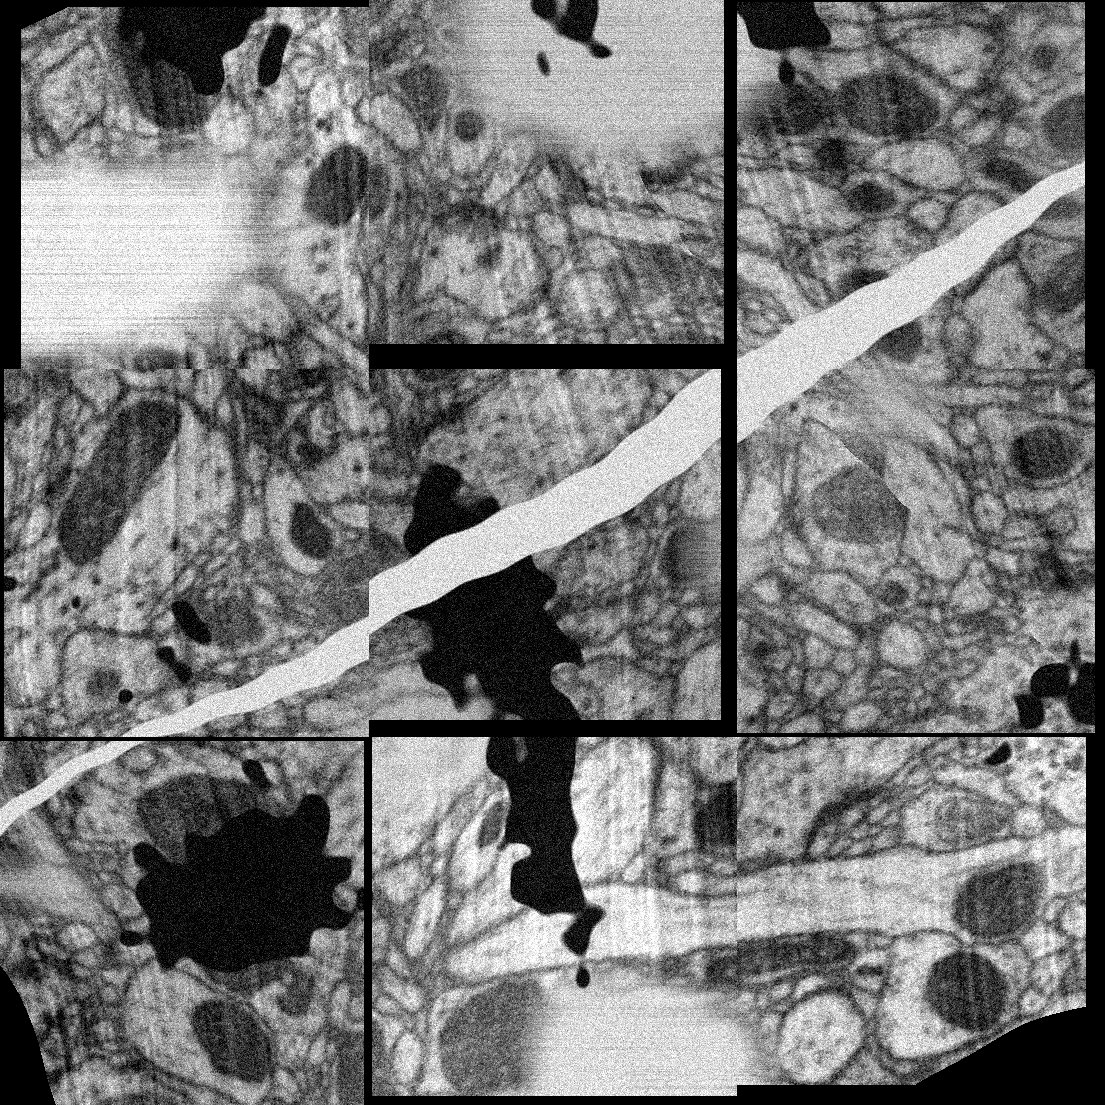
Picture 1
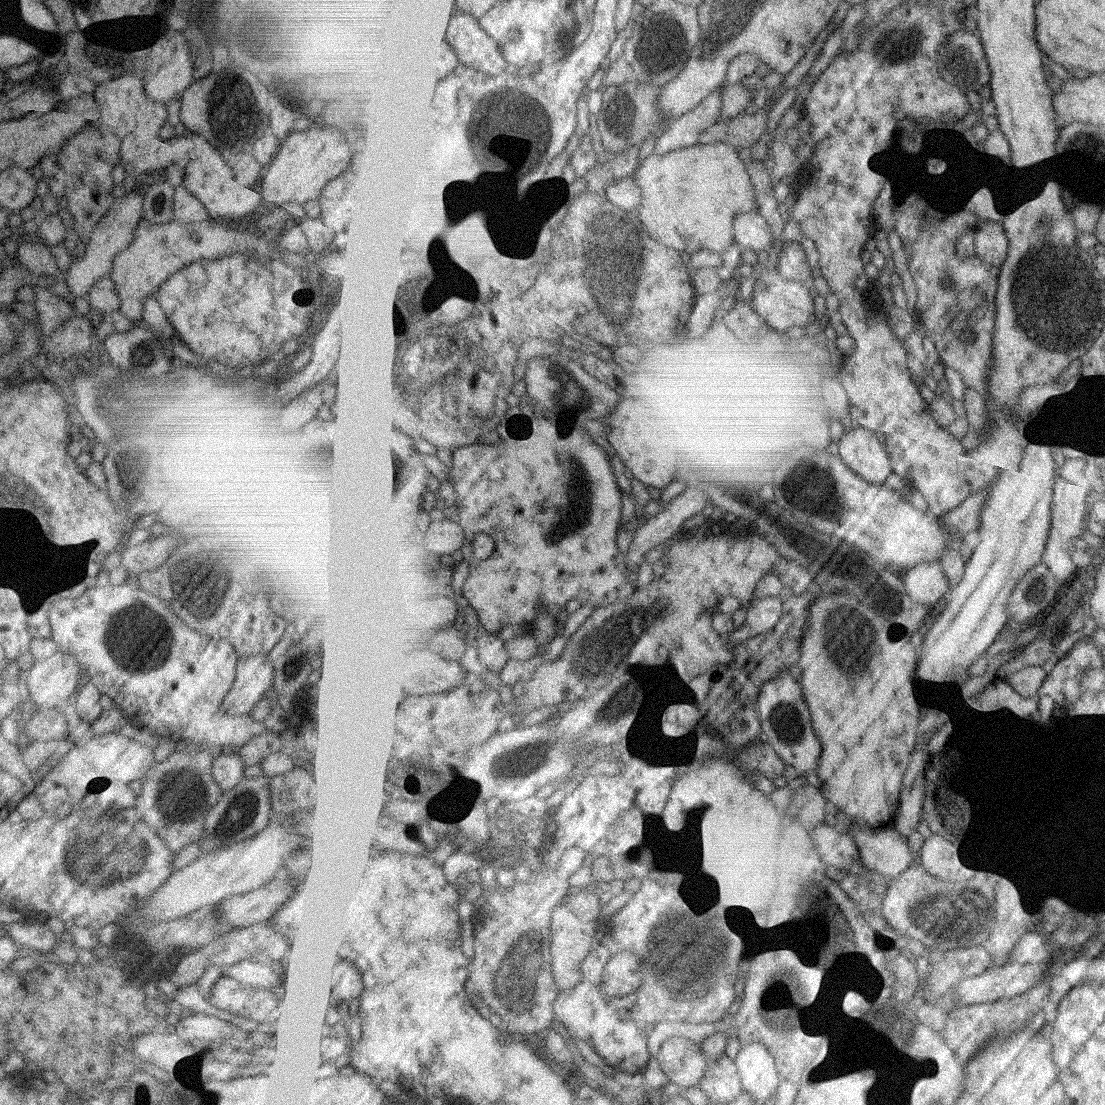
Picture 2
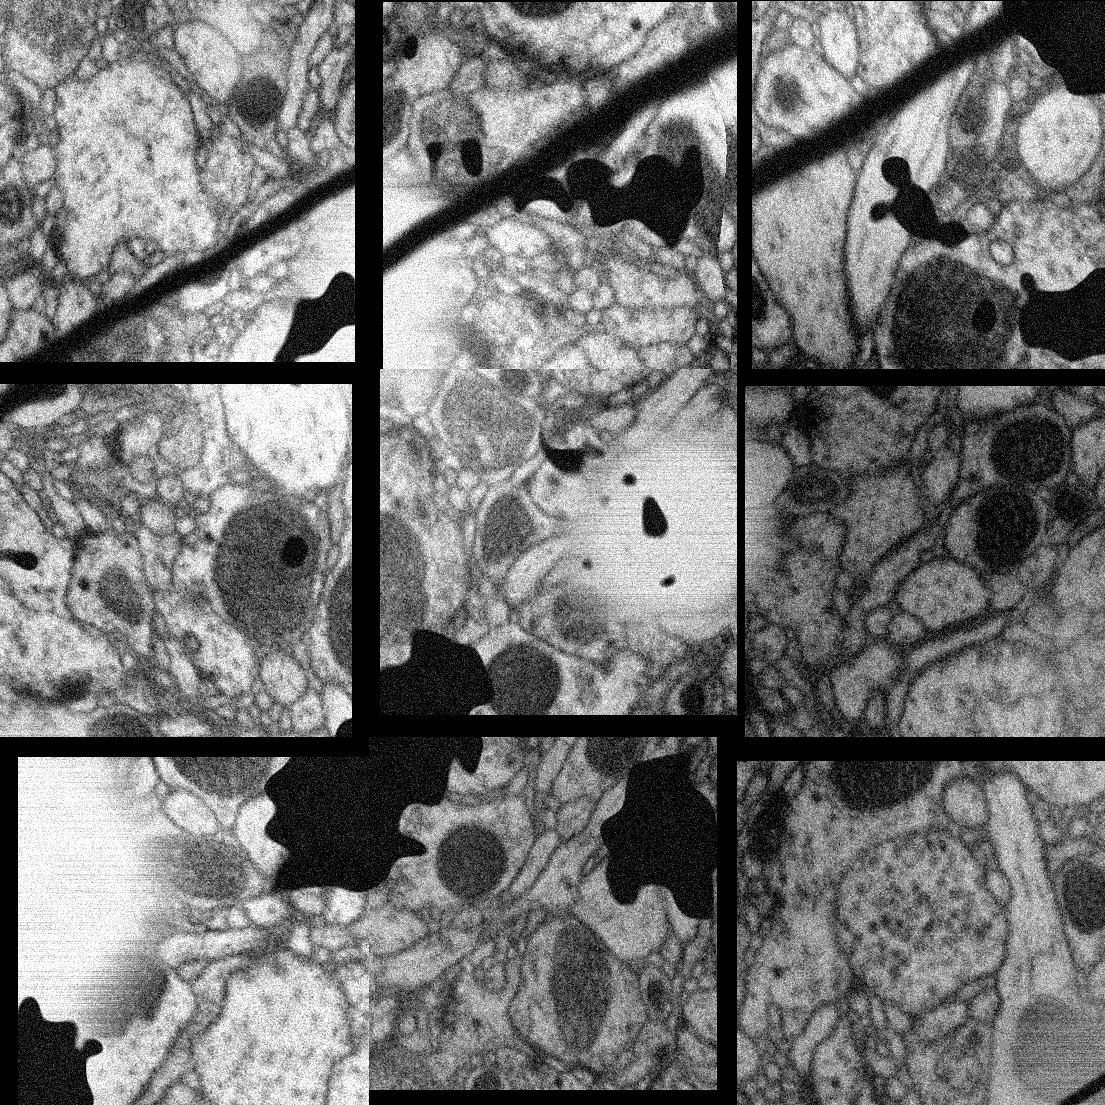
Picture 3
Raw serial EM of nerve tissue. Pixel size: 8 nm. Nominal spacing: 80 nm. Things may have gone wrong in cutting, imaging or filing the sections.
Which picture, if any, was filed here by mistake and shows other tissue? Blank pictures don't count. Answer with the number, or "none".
none

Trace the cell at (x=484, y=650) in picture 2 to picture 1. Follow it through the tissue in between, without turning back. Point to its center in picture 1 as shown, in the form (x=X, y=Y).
(x=395, y=486)

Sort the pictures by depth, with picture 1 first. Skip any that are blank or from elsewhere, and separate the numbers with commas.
1, 3, 2

